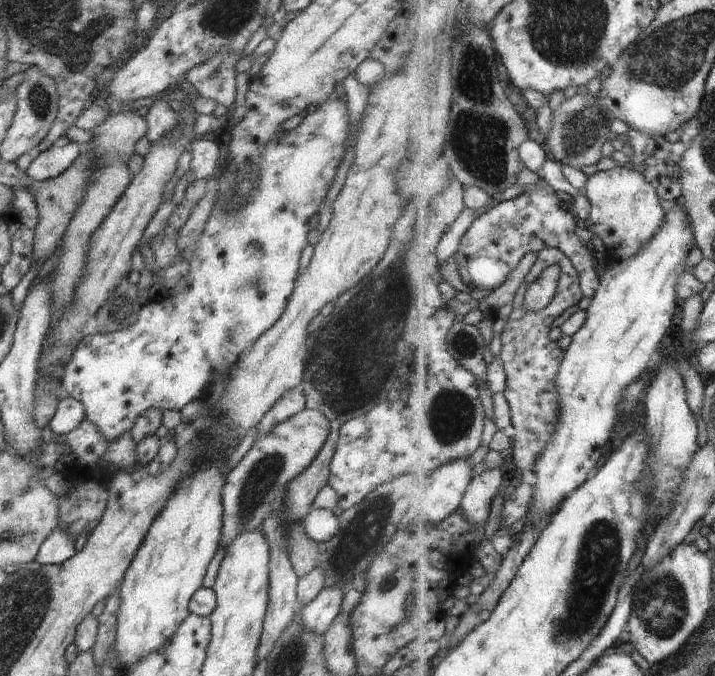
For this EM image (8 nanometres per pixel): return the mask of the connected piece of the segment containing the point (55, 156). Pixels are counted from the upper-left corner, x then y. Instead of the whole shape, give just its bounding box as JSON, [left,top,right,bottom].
[26,142,84,181]

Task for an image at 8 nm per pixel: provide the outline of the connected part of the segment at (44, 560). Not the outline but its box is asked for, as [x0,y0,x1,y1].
[34,522,76,566]

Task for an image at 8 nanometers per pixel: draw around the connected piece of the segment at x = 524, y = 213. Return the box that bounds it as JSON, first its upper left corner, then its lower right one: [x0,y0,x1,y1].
[455,182,601,298]

